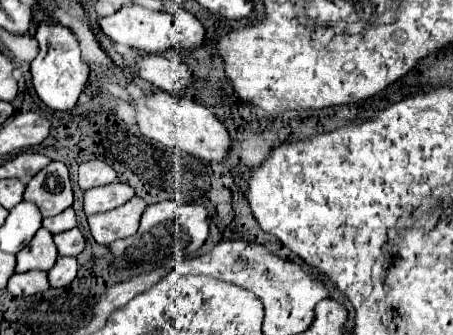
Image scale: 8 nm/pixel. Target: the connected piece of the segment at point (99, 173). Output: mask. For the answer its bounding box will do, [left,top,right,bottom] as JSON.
[78,160,118,190]

